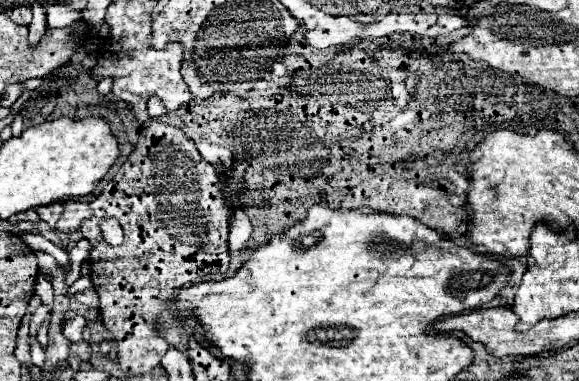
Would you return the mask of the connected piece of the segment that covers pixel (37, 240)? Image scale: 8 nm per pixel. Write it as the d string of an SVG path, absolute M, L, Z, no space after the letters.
M27 232L27 234L21 236L21 240L23 240L29 248L33 248L33 250L41 250L41 252L47 252L47 254L55 256L55 258L61 262L61 266L63 266L65 270L69 268L69 266L67 266L67 260L69 260L67 252L61 250L59 246L55 246L53 242L49 242L47 238L43 238L41 234L31 234L31 232Z

